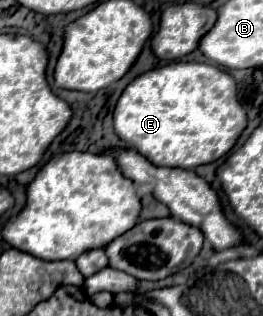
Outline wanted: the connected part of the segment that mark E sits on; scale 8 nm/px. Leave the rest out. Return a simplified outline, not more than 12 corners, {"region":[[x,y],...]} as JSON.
{"region":[[199,62],[137,76],[117,136],[155,166],[223,158],[247,126]]}

